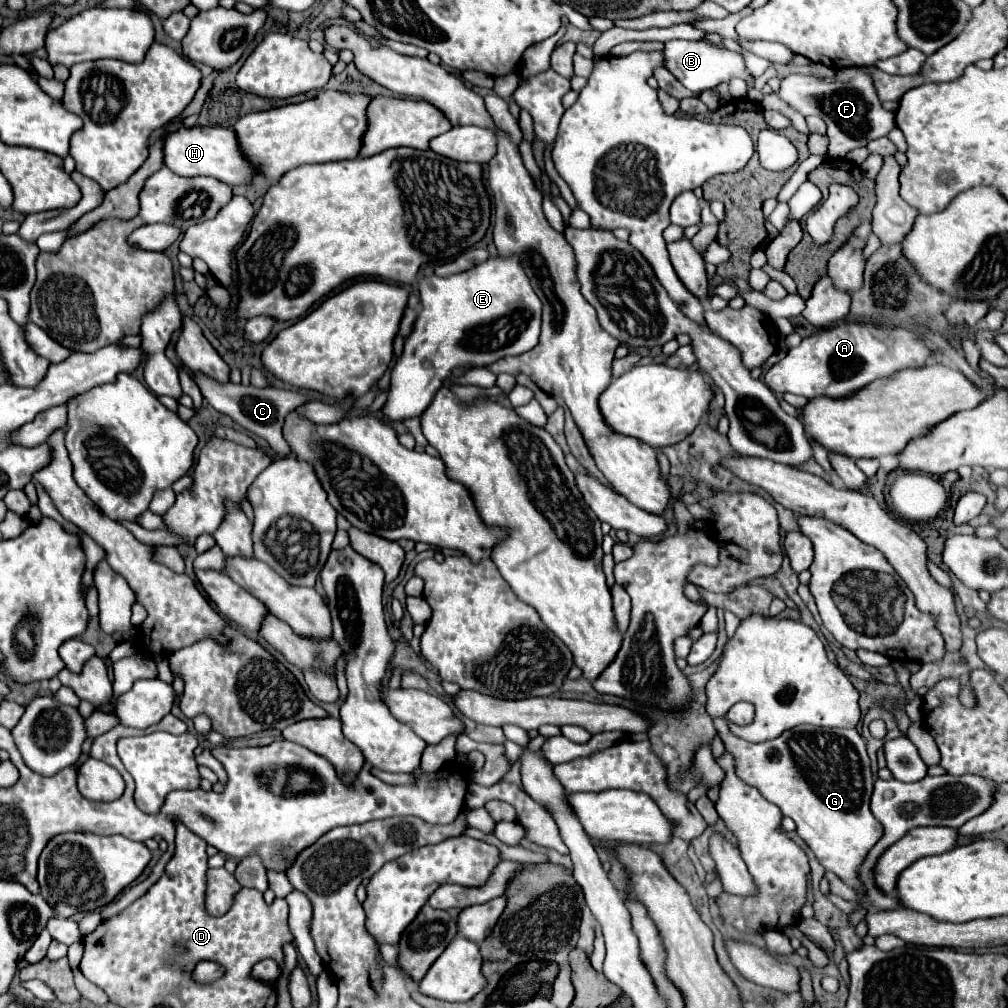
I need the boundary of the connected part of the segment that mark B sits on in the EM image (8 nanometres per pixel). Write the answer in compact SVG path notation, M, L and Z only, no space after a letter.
M668 41L664 49L664 67L692 93L702 93L706 89L714 89L722 81L730 81L732 77L740 77L744 81L754 81L754 77L748 73L742 55L720 49L714 45L708 45L704 41Z

